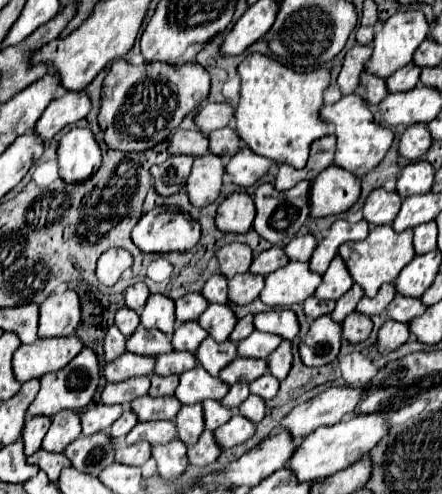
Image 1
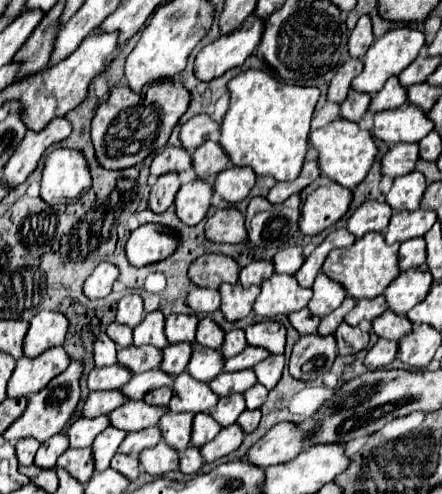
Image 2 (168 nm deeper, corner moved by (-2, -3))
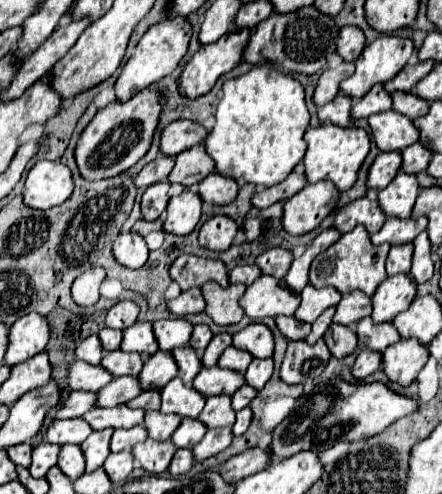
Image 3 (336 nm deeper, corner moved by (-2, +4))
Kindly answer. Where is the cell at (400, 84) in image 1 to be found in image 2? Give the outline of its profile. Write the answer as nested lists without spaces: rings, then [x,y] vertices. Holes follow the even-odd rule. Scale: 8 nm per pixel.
[[[391,76],[387,80],[387,84],[383,86],[383,90],[379,90],[373,96],[371,112],[379,112],[379,110],[387,110],[387,108],[399,108],[405,102],[407,102],[407,88],[399,84],[397,76]]]

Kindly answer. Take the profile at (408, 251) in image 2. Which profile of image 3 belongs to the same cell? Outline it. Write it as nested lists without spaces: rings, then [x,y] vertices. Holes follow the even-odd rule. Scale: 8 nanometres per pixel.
[[[395,245],[389,251],[387,257],[387,275],[397,275],[397,273],[409,273],[411,269],[411,253],[413,253],[413,245]]]

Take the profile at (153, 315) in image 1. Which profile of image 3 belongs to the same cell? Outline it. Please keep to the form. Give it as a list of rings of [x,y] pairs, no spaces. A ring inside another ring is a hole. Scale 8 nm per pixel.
[[[135,323],[133,327],[125,329],[121,351],[153,355],[157,351],[157,345],[155,345],[155,335],[151,333],[151,323]]]

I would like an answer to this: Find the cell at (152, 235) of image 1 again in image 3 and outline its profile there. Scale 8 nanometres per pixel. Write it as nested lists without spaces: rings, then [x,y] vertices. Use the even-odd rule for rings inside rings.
[[[121,233],[113,243],[113,257],[119,265],[139,269],[147,263],[147,243],[137,233]]]

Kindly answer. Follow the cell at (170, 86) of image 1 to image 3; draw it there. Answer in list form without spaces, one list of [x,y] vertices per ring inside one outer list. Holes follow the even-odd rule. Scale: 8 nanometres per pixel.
[[[143,89],[127,103],[113,101],[105,109],[97,111],[93,121],[81,133],[75,147],[75,161],[81,177],[87,181],[111,179],[133,167],[147,153],[151,145],[153,131],[161,115],[161,101],[163,101],[161,93]]]

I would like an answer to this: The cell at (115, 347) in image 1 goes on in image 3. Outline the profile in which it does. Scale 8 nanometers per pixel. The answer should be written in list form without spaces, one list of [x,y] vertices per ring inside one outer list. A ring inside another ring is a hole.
[[[97,335],[87,337],[87,339],[81,341],[81,343],[77,345],[77,349],[75,349],[75,357],[81,359],[81,361],[87,361],[87,363],[91,363],[91,365],[99,365],[101,355],[103,355],[103,351],[101,351],[99,337],[97,337]]]

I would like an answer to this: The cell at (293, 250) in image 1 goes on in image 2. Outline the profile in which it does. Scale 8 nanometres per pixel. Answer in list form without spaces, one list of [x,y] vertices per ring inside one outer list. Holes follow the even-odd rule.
[[[301,246],[285,248],[285,250],[277,252],[273,258],[275,272],[279,272],[279,274],[295,274],[303,266],[303,262],[305,262],[305,256],[303,256]]]

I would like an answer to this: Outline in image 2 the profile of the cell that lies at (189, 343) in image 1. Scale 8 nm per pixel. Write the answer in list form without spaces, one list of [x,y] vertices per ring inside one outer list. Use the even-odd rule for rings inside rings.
[[[179,342],[179,344],[169,344],[163,350],[163,362],[161,370],[167,374],[181,374],[191,358],[191,344],[189,342]]]

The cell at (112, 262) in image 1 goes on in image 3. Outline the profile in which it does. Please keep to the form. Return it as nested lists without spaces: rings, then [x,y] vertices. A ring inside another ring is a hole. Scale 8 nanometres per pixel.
[[[91,267],[85,271],[77,281],[73,281],[71,287],[71,297],[77,305],[81,307],[91,307],[99,301],[99,287],[105,279],[105,269],[103,267]]]

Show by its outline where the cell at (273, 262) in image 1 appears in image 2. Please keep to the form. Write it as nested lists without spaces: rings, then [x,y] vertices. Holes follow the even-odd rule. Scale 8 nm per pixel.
[[[255,260],[255,262],[247,264],[245,268],[241,268],[239,282],[241,282],[243,286],[261,284],[263,280],[271,278],[273,272],[275,272],[275,268],[273,268],[273,262],[271,262],[271,260]]]

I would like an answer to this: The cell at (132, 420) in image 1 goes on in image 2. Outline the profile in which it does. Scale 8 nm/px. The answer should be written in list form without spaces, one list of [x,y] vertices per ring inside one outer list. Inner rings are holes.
[[[109,426],[107,430],[103,430],[103,432],[95,438],[93,456],[95,456],[95,468],[97,468],[97,472],[109,468],[109,462],[111,462],[111,458],[117,454],[117,450],[119,450],[121,442],[125,440],[125,436],[127,436],[125,430],[119,430],[119,428]]]

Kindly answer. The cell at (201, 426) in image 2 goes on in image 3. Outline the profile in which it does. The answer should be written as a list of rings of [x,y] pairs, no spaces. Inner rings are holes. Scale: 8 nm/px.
[[[183,419],[181,425],[177,427],[177,431],[173,433],[171,441],[173,441],[175,447],[191,449],[193,445],[197,445],[203,439],[205,433],[207,433],[207,429],[203,429],[201,421],[197,421],[197,419],[195,421],[187,421],[187,419]]]

